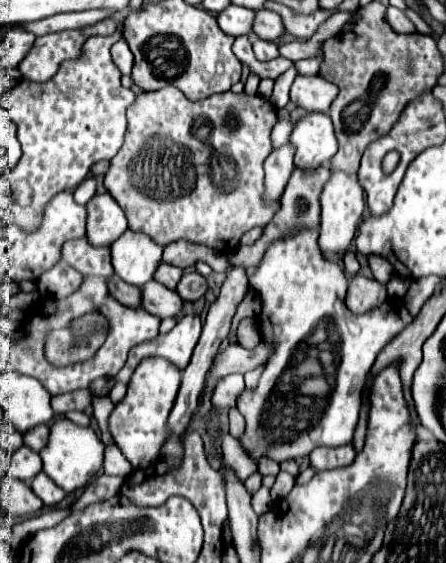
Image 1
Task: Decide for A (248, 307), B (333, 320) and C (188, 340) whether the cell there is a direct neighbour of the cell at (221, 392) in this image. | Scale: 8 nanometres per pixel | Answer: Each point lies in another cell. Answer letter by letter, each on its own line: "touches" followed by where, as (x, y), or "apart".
A: apart
B: touches (238, 394)
C: apart

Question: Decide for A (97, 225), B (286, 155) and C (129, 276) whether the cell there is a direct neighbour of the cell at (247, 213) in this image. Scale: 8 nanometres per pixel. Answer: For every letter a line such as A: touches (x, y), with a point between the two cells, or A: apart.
A: touches (119, 207)
B: touches (264, 181)
C: touches (147, 235)

